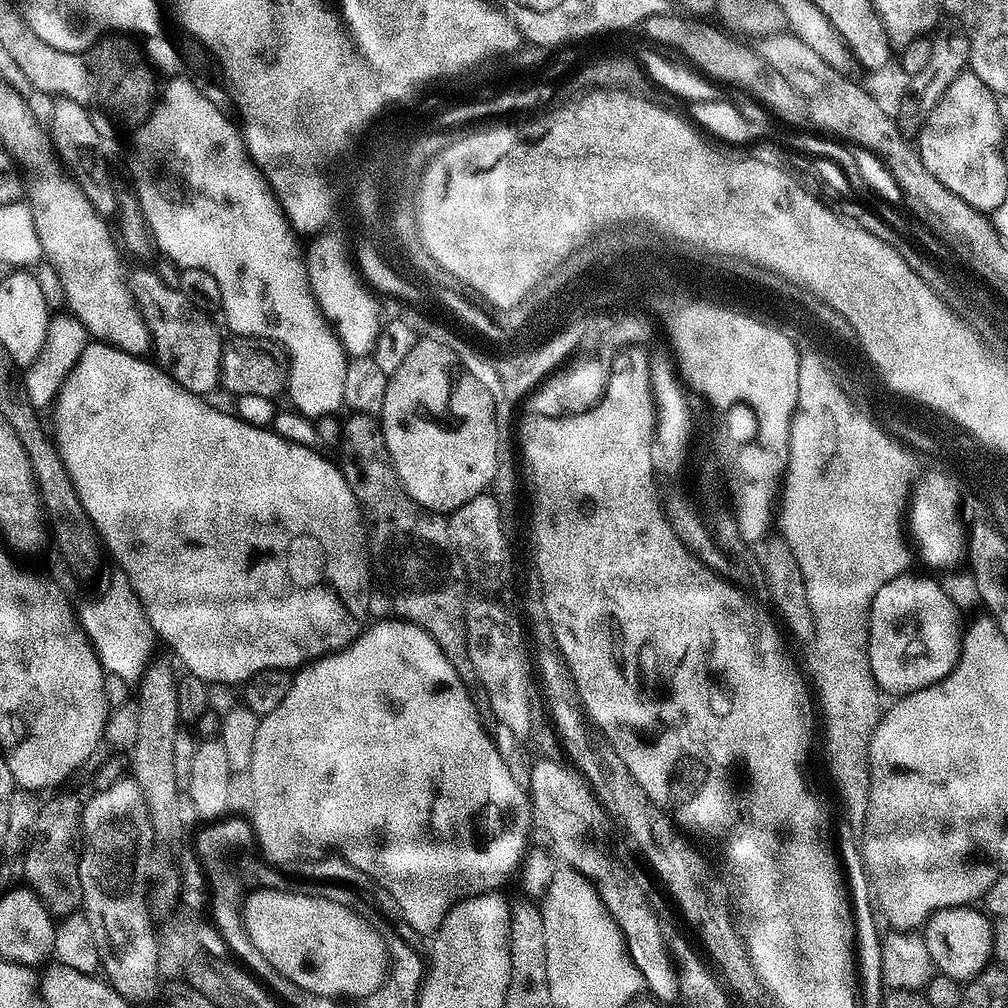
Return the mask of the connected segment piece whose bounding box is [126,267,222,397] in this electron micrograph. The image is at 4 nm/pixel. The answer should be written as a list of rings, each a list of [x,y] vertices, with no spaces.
[[[151,267],[136,268],[127,273],[126,283],[132,292],[132,298],[136,303],[146,326],[148,327],[148,338],[151,351],[156,351],[154,355],[155,363],[159,364],[169,376],[174,378],[176,384],[181,384],[186,390],[190,390],[195,396],[207,397],[208,392],[212,392],[221,383],[220,379],[220,354],[222,351],[222,335],[218,329],[212,325],[213,317],[207,312],[190,302],[186,294],[182,294],[180,289],[170,289],[158,273]]]

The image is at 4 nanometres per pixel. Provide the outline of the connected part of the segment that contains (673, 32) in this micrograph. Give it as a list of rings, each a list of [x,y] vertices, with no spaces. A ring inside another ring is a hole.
[[[669,12],[646,18],[642,25],[642,31],[653,40],[651,41],[653,45],[661,49],[669,48],[669,50],[664,50],[672,54],[677,52],[677,57],[683,58],[701,76],[707,77],[717,85],[727,86],[726,84],[729,84],[730,87],[737,88],[738,91],[745,92],[748,96],[753,96],[758,103],[764,104],[760,106],[767,109],[777,121],[786,122],[790,118],[804,120],[806,113],[803,112],[803,104],[800,104],[799,97],[796,97],[789,88],[790,82],[786,82],[786,78],[782,78],[778,70],[770,70],[770,66],[762,62],[762,58],[757,55],[755,49],[746,48],[742,45],[745,43],[726,35],[719,27],[716,28],[704,25],[704,22],[695,22],[685,15]]]

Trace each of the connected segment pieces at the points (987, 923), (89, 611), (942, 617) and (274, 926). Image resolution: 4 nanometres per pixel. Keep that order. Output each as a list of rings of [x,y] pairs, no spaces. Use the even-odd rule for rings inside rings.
[[[979,907],[943,908],[930,917],[922,928],[932,968],[939,975],[967,982],[987,968],[993,959],[993,921]]]
[[[119,570],[113,573],[104,588],[104,593],[86,601],[78,608],[78,619],[105,673],[117,675],[132,686],[139,681],[148,661],[153,657],[154,633],[144,613],[144,607],[140,605],[138,594],[134,594],[126,574]]]
[[[905,574],[896,576],[890,582],[886,582],[886,586],[882,586],[882,590],[878,590],[878,594],[874,594],[872,606],[868,610],[868,661],[870,662],[870,670],[874,674],[876,684],[879,686],[881,693],[892,695],[892,698],[901,696],[909,696],[912,692],[922,690],[926,686],[930,686],[934,682],[938,682],[942,678],[946,678],[950,674],[950,670],[956,665],[956,660],[960,656],[960,642],[962,639],[962,624],[960,628],[961,609],[956,607],[956,603],[948,597],[947,587],[942,586],[936,580],[931,580],[928,576],[912,576],[913,574]]]
[[[257,888],[249,891],[242,900],[242,919],[248,940],[262,954],[262,958],[280,976],[285,976],[310,994],[333,998],[359,998],[374,994],[384,984],[390,967],[390,957],[383,940],[354,910],[338,906],[326,898],[308,897],[306,894],[278,889]]]

